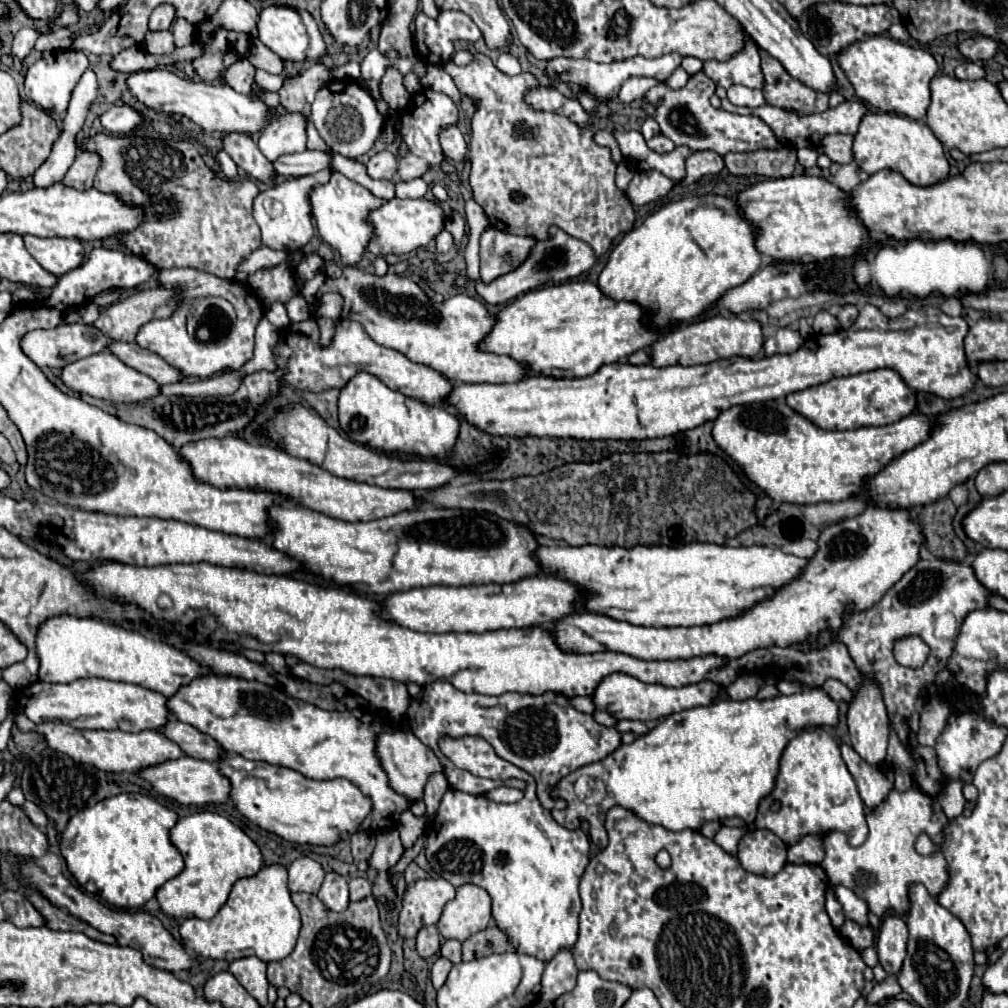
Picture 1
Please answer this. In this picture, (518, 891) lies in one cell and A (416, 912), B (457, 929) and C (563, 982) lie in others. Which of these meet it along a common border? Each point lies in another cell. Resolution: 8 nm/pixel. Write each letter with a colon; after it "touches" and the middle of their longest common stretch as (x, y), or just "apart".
A: touches (447, 880)
B: touches (487, 895)
C: touches (557, 952)

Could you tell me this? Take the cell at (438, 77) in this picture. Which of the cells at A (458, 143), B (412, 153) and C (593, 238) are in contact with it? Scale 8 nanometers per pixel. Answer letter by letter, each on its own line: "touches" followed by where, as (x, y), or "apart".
A: apart
B: touches (442, 92)
C: touches (454, 81)

